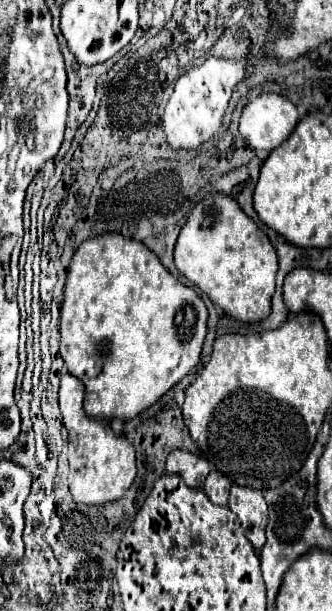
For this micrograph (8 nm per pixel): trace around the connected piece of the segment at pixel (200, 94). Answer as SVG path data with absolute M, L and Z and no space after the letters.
M207 58L201 66L189 70L175 82L175 92L165 108L163 130L167 134L167 142L173 148L197 148L199 144L213 138L219 130L223 114L227 110L233 88L245 76L245 62L233 62L225 58Z

